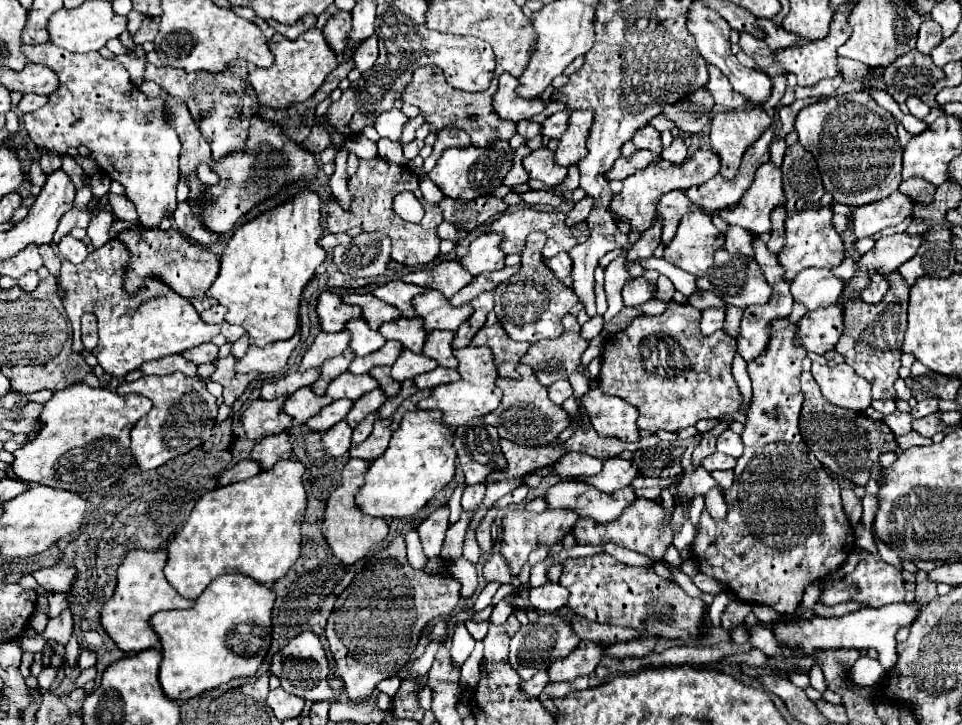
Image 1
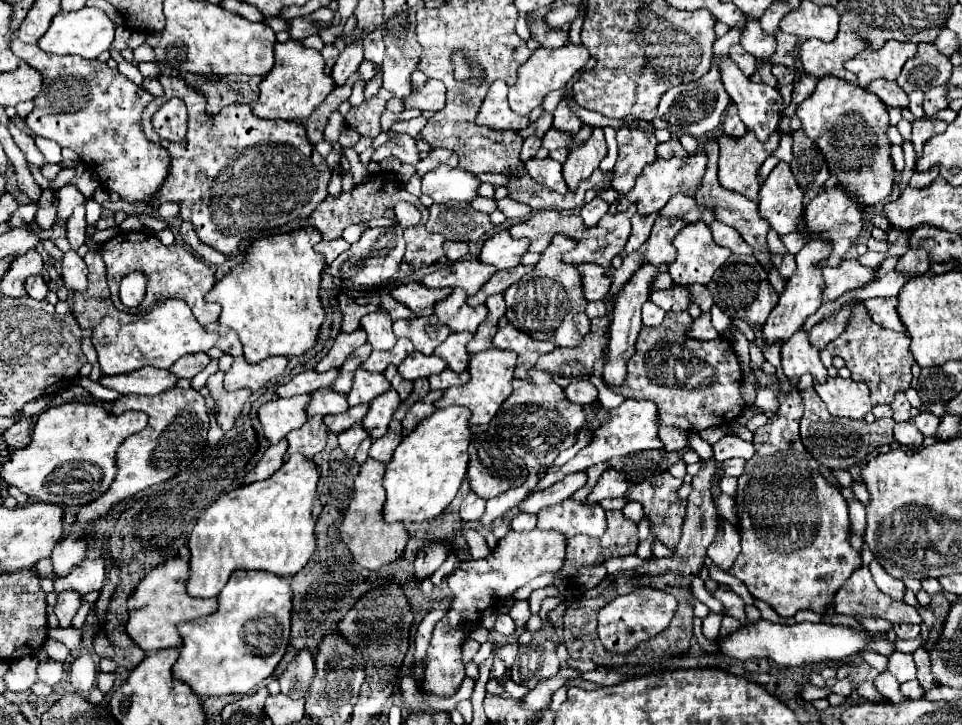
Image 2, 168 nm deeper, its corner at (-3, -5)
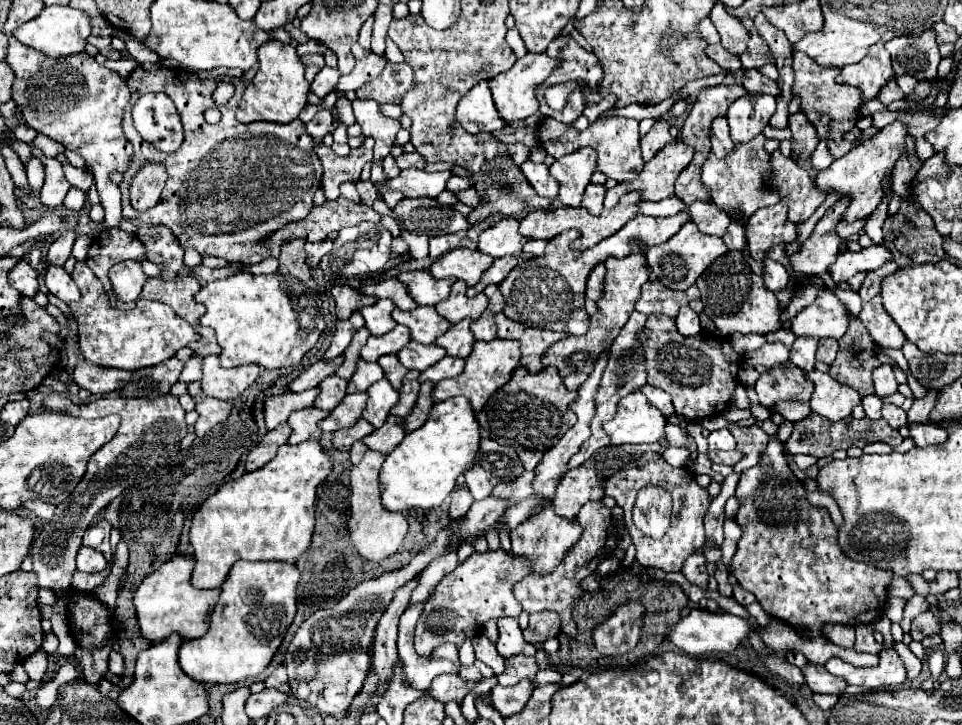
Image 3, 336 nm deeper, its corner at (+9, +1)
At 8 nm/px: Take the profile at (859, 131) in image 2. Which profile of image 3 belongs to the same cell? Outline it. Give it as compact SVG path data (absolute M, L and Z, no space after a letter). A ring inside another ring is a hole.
M794 51L792 53L792 67L794 67L794 95L802 97L802 111L810 119L810 123L816 127L818 137L824 141L842 141L844 133L854 129L854 123L858 119L858 107L860 107L860 91L848 85L838 85L836 75L838 67L822 67L814 63L810 57Z

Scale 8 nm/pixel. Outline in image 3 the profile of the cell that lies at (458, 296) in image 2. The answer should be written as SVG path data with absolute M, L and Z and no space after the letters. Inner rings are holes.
M456 281L452 285L452 291L448 295L448 299L444 299L442 303L436 305L436 311L448 319L450 323L458 323L466 317L472 317L472 319L480 319L482 311L486 309L488 305L488 297L484 293L478 293L476 297L468 299L466 297L466 289L468 285L462 283L462 281Z

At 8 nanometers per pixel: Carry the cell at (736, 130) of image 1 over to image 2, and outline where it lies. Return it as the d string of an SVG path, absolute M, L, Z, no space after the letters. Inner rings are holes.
M746 133L744 137L726 137L718 139L720 145L720 161L718 161L718 179L722 187L730 191L738 191L744 197L758 201L760 183L756 179L758 167L764 159L778 147L780 133L772 133L766 143L758 141L754 133Z

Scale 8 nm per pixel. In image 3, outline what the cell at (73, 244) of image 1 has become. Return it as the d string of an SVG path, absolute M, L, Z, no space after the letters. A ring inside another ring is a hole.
M50 265L46 271L46 277L44 277L44 283L46 283L50 295L54 295L66 303L80 299L80 291L78 291L76 283L72 281L72 277L62 267Z

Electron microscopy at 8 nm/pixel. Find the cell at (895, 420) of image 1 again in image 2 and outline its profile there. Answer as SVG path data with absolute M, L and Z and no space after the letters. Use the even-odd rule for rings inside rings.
M898 393L898 395L896 395L896 399L894 399L894 403L892 403L892 409L894 409L892 419L894 419L896 423L912 421L912 415L910 415L910 403L908 403L908 399L906 399L904 393Z

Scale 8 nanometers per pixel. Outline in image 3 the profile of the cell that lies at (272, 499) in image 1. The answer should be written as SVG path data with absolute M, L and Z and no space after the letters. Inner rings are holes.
M312 439L298 445L286 443L278 449L276 457L264 467L252 473L244 473L240 479L224 483L212 497L206 499L206 503L196 511L192 519L190 543L196 555L192 585L198 589L220 587L226 581L226 573L230 573L230 567L240 559L294 563L312 543L312 533L314 533L312 513L316 513L314 511L316 489L318 489L318 483L322 483L330 471L332 471L332 459L324 451L322 441Z

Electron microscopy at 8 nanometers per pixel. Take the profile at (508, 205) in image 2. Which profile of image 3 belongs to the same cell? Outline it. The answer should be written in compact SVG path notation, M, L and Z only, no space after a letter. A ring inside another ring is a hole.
M476 189L458 191L458 193L454 193L454 195L456 195L456 199L458 199L458 201L462 201L462 203L466 203L466 205L470 205L470 207L478 207L478 203L480 203Z

